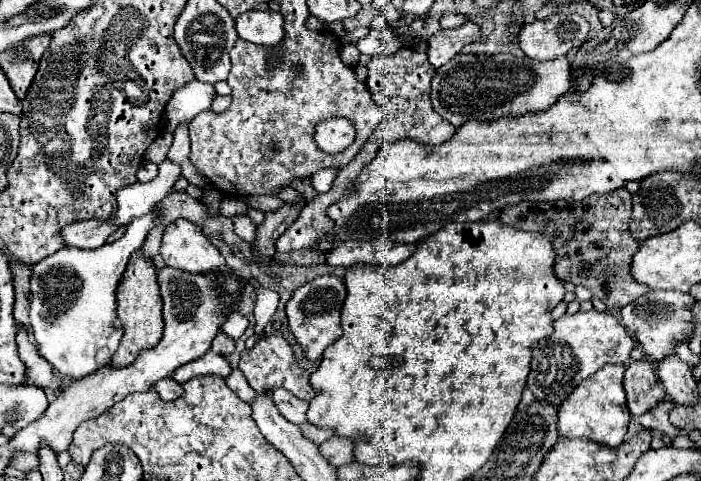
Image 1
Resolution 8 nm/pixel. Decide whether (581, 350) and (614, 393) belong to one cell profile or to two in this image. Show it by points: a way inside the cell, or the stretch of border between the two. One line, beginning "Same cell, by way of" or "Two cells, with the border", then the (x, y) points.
Two cells, with the border (557, 407), (574, 391), (578, 384), (581, 384), (592, 374), (595, 374), (606, 364), (627, 365)

